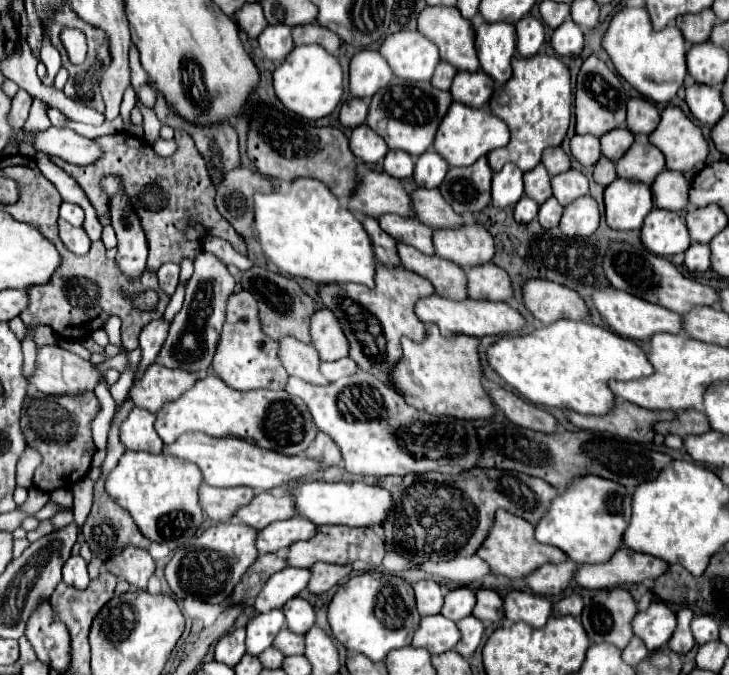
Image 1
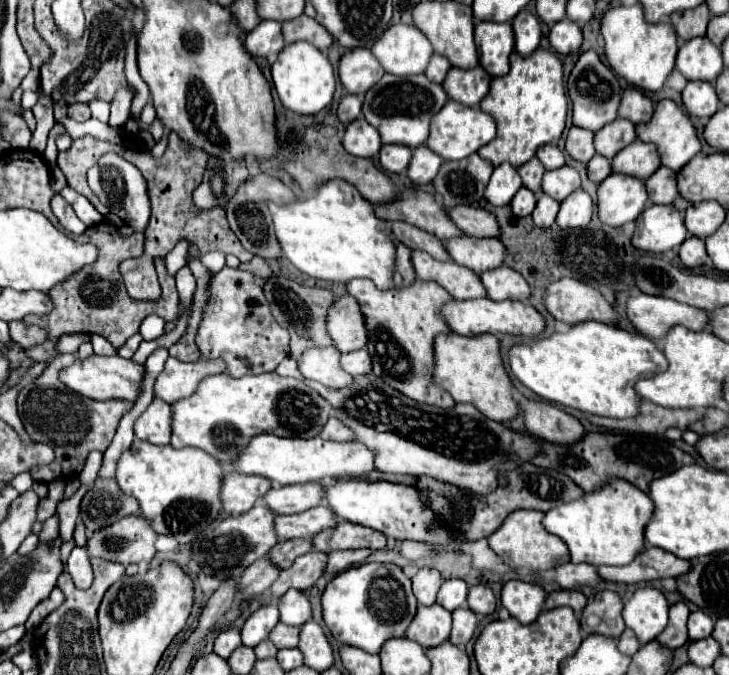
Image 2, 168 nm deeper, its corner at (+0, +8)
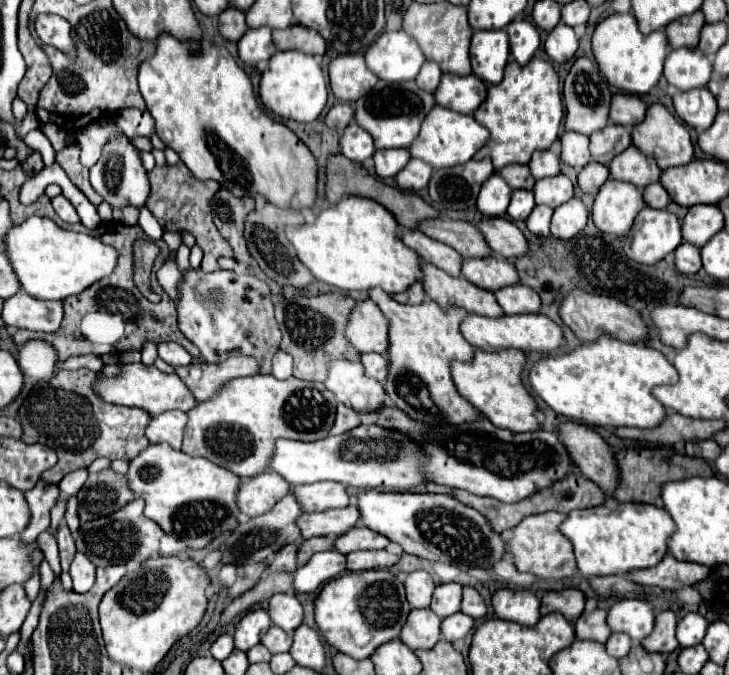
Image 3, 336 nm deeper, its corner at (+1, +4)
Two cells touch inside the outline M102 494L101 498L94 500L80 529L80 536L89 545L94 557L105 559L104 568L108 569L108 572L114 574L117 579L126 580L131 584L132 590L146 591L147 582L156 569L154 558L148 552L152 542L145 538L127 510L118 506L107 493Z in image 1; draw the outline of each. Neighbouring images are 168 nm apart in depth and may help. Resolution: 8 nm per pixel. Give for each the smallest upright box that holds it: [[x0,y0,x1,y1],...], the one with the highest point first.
[[80,493,152,558],[104,546,155,591]]

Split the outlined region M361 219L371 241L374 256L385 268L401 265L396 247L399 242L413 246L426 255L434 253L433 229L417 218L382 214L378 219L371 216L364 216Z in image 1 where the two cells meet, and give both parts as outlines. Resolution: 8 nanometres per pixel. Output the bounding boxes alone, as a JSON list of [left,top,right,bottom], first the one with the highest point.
[[378,214,434,255],[361,216,401,268]]

